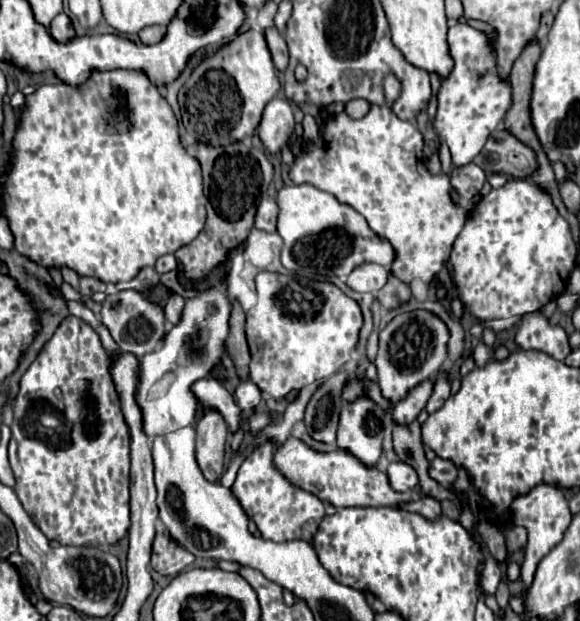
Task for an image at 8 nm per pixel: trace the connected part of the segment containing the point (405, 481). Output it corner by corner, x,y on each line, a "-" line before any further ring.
402,461
390,463
386,473
394,491
412,491
418,485
418,475
408,463
402,463

